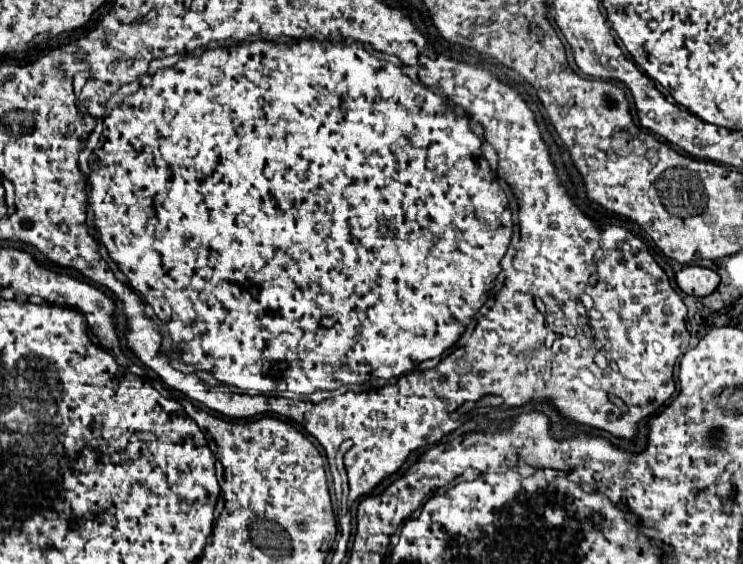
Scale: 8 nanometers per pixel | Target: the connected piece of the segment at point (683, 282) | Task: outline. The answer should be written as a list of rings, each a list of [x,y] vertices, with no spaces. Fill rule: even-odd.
[[[686,266],[676,274],[676,284],[680,286],[680,290],[684,294],[692,294],[692,296],[708,296],[712,294],[718,284],[720,284],[720,276],[710,270],[710,268],[702,268],[702,266]]]

